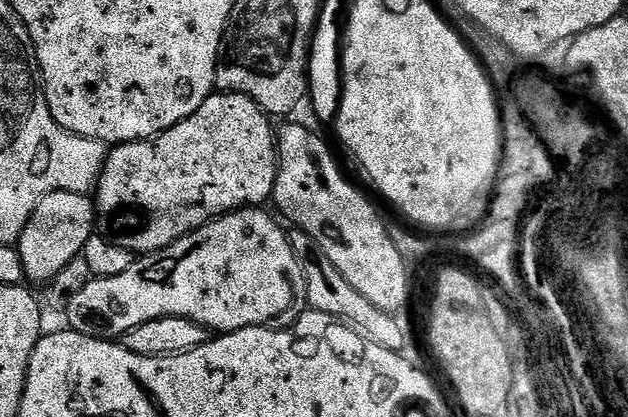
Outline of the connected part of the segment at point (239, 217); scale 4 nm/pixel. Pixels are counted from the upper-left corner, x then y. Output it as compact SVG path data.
M243 209L240 211L232 211L229 215L223 215L209 223L204 227L199 227L197 231L191 231L189 235L185 235L183 239L177 239L171 247L165 247L162 251L154 251L150 255L143 255L135 258L132 269L128 269L125 273L120 273L116 277L104 277L103 279L91 278L90 283L86 283L74 296L70 299L70 304L66 307L66 319L69 330L76 333L84 333L91 335L97 339L117 340L119 337L125 337L130 334L132 329L136 329L136 325L144 325L148 321L156 321L164 317L180 317L181 319L190 319L194 323L209 329L214 333L229 333L239 331L245 327L291 327L294 322L307 310L306 302L306 282L304 281L304 273L300 261L296 257L296 253L290 244L289 234L269 215L268 212L262 211L266 209Z

